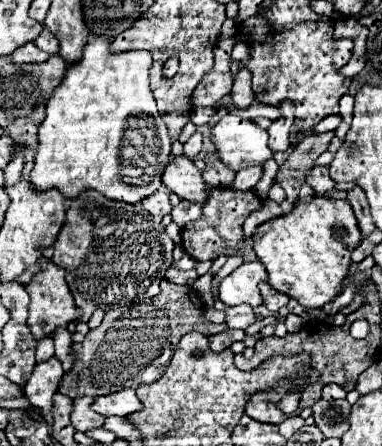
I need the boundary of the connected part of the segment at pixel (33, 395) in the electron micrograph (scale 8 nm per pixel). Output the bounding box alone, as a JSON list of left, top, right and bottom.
[23,356,63,416]

